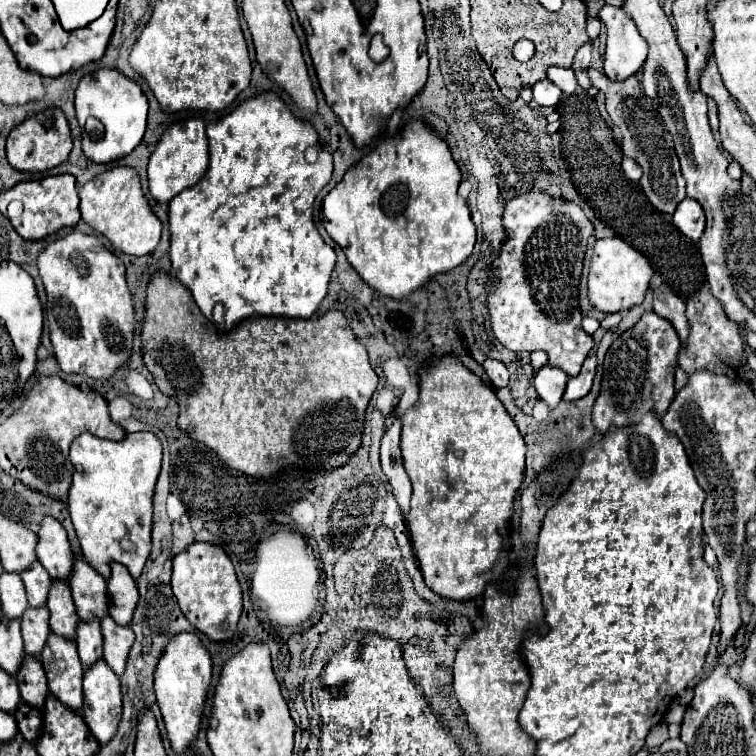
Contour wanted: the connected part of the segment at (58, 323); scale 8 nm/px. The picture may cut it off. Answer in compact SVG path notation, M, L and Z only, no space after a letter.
M72 231L40 253L38 271L48 295L50 339L60 369L92 379L110 379L118 369L126 367L138 321L124 263L96 237Z

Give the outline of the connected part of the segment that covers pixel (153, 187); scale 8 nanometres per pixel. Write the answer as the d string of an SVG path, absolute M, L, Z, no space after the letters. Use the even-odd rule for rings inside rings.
M188 119L172 125L156 145L148 163L148 189L158 203L170 201L184 189L194 187L208 169L208 139L202 119Z

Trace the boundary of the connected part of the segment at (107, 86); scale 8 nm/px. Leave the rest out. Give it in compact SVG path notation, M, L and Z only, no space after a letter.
M100 69L80 81L76 89L76 119L82 129L82 151L98 165L114 163L142 141L146 131L148 101L142 89L116 69Z

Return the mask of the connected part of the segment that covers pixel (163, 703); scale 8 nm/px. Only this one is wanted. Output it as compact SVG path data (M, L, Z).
M180 633L168 643L168 649L158 661L158 669L154 673L154 691L158 699L158 707L164 717L166 733L176 755L186 753L192 747L200 731L202 711L208 701L208 689L212 683L212 661L204 645L194 633Z

